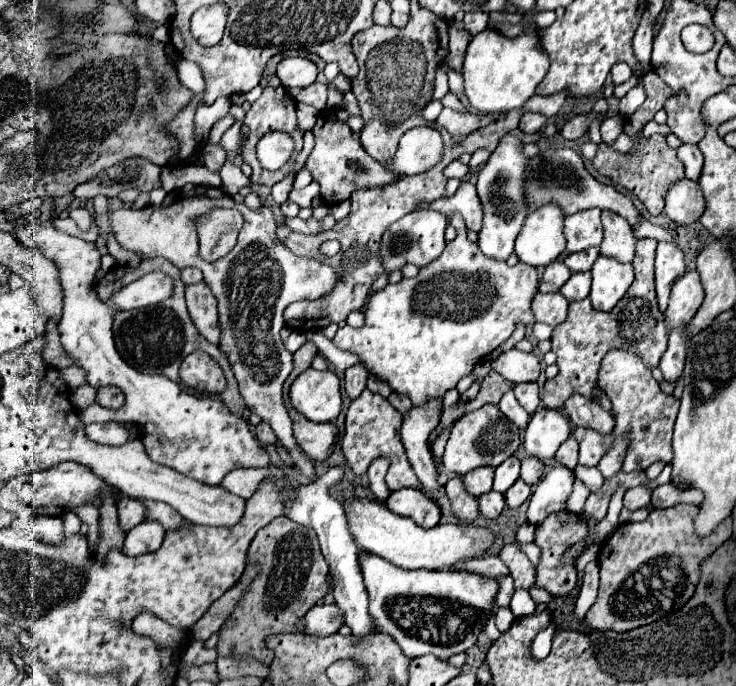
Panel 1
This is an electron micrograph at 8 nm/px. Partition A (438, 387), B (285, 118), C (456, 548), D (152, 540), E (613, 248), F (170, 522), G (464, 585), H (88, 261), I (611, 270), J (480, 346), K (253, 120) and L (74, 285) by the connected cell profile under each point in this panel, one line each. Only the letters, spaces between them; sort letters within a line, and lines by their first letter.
A J
B K
C
D
E
F
G
H L
I

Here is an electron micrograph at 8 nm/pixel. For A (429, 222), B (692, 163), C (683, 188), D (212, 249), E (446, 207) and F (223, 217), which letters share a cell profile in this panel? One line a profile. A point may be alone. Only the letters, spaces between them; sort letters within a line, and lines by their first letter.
A
B
C
D F
E

